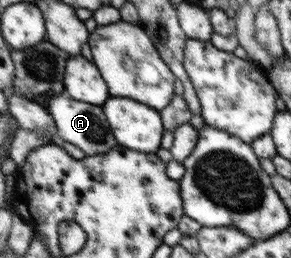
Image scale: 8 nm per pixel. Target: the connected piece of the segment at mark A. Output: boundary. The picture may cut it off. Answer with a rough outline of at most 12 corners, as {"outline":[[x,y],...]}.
{"outline":[[64,93],[47,111],[58,140],[86,155],[118,144],[101,106]]}

